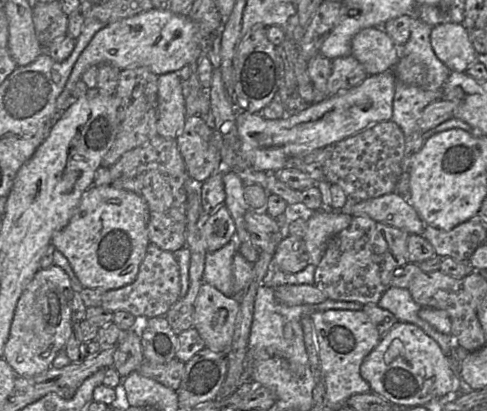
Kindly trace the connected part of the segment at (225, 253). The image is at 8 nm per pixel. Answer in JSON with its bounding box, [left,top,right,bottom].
[203,233,238,296]

